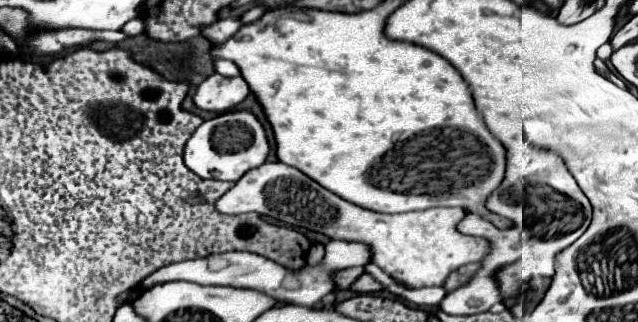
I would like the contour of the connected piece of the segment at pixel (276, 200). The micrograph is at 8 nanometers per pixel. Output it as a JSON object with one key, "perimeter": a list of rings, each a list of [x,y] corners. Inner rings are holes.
{"perimeter":[[[266,162],[252,172],[246,172],[218,202],[216,208],[224,214],[256,212],[282,220],[290,226],[302,226],[322,232],[334,240],[364,242],[372,248],[372,262],[384,272],[400,280],[404,286],[442,286],[446,276],[468,262],[480,262],[488,252],[482,238],[464,236],[456,230],[464,218],[462,208],[428,208],[404,214],[380,214],[360,208],[340,196],[328,192],[300,170],[282,162]]]}

